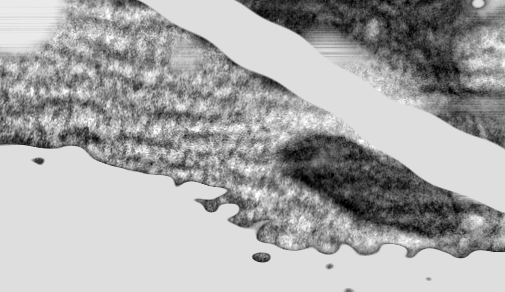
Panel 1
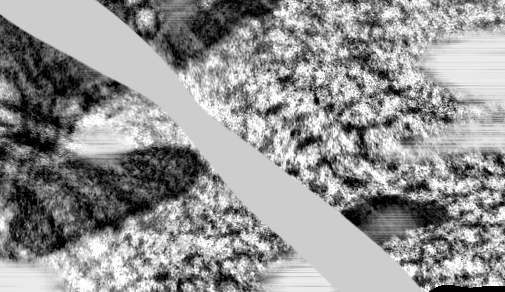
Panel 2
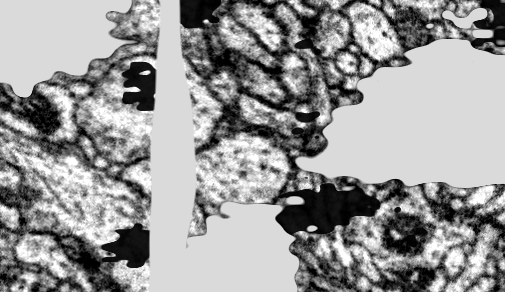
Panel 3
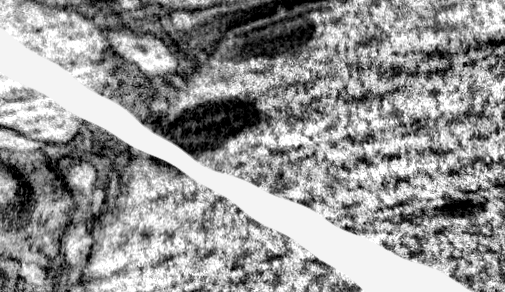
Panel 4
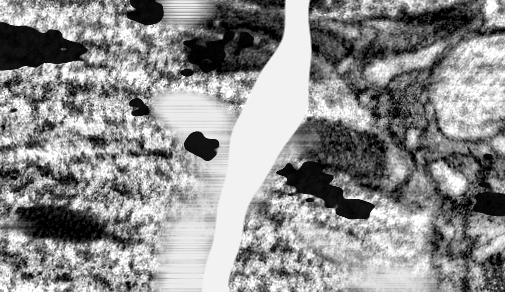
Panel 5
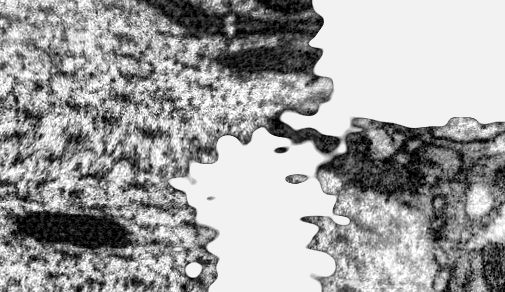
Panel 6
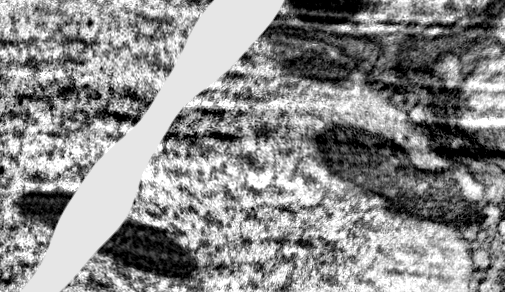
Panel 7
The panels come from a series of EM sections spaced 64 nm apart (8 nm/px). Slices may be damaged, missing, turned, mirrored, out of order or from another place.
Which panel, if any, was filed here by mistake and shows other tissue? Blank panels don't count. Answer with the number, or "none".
3

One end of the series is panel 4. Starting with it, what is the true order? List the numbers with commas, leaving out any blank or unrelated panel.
4, 5, 6, 7, 1, 2

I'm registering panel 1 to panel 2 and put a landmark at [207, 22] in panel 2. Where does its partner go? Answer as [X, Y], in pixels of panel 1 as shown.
[315, 25]

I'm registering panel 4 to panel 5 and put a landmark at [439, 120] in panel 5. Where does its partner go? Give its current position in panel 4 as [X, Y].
[71, 126]

